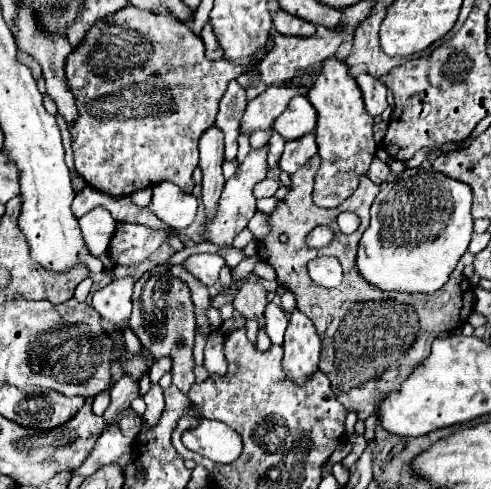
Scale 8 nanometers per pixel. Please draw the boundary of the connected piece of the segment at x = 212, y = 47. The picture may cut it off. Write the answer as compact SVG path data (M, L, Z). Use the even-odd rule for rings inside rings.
M206 22L204 30L200 32L200 38L204 40L204 46L206 46L206 52L208 52L208 58L210 60L224 58L224 50L220 48L220 42L216 40L216 34L212 32L212 24L210 22Z

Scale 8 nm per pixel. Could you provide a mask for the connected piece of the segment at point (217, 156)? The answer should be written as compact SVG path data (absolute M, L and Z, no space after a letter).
M212 124L200 138L200 162L198 162L198 168L202 170L202 202L206 208L206 220L212 220L212 212L216 212L216 204L224 188L222 154L224 154L224 132L220 132L216 124Z

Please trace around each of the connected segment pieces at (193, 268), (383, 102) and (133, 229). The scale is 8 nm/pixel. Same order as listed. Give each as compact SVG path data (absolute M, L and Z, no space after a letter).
M196 254L196 256L190 256L188 260L184 260L184 266L206 286L214 286L218 282L220 270L226 266L226 262L218 254Z
M360 74L356 78L362 96L364 96L364 104L366 104L366 112L370 116L380 116L386 108L388 108L388 96L386 96L386 84L380 82L378 78L370 76L370 74Z
M124 222L120 224L120 228L114 230L110 238L110 260L116 266L136 266L142 260L146 260L154 250L158 250L164 238L164 230L152 230L140 224Z

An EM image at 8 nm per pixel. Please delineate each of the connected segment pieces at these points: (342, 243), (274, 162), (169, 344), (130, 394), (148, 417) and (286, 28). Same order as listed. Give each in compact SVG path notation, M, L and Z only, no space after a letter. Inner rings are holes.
M320 156L308 160L304 168L292 174L292 186L288 196L278 202L276 210L270 214L272 232L260 242L258 252L264 262L272 264L278 280L294 294L298 310L304 312L316 326L318 336L322 340L320 352L320 370L330 378L332 390L336 398L342 402L346 410L358 412L358 418L368 418L376 412L376 404L384 392L394 392L400 384L412 374L412 368L420 364L428 352L432 342L442 332L452 332L462 328L474 308L474 286L468 278L464 278L462 268L474 260L470 252L466 252L458 266L454 268L450 280L432 294L408 294L408 292L384 292L380 288L372 288L356 268L356 248L360 236L368 228L370 222L370 206L380 190L366 174L360 176L360 184L356 192L336 208L318 208L312 202L314 190L314 174L320 168ZM340 212L354 212L360 216L360 226L354 234L346 236L338 232L336 216ZM326 224L334 230L334 240L320 250L312 250L304 244L306 234ZM286 234L288 240L280 242L278 236ZM318 256L336 256L344 268L344 280L336 288L320 288L310 286L310 276L306 264Z
M272 132L270 140L268 140L268 166L270 168L278 168L278 162L280 162L280 154L282 154L284 144L286 144L284 138L278 132Z
M154 266L142 278L134 284L134 294L132 294L132 304L134 312L130 316L130 328L132 332L140 338L142 346L148 350L155 360L170 356L174 366L172 366L172 384L178 386L182 392L188 392L190 386L194 384L194 358L192 358L192 346L194 346L194 328L196 328L196 314L194 314L194 302L190 296L188 286L172 276L168 266Z
M122 376L114 386L112 386L112 392L110 392L110 406L108 410L104 412L104 418L106 418L106 424L110 424L118 412L122 412L124 408L130 406L130 402L134 398L140 396L140 386L138 386L138 380L132 380L132 376Z
M150 384L150 390L142 398L146 402L146 412L142 416L142 420L144 420L142 428L148 430L150 426L154 426L158 422L162 410L164 410L164 396L162 396L160 384Z
M282 8L274 12L274 28L276 32L286 36L312 36L312 32L316 32L314 24L308 24L306 20L300 20L298 16L282 12Z

